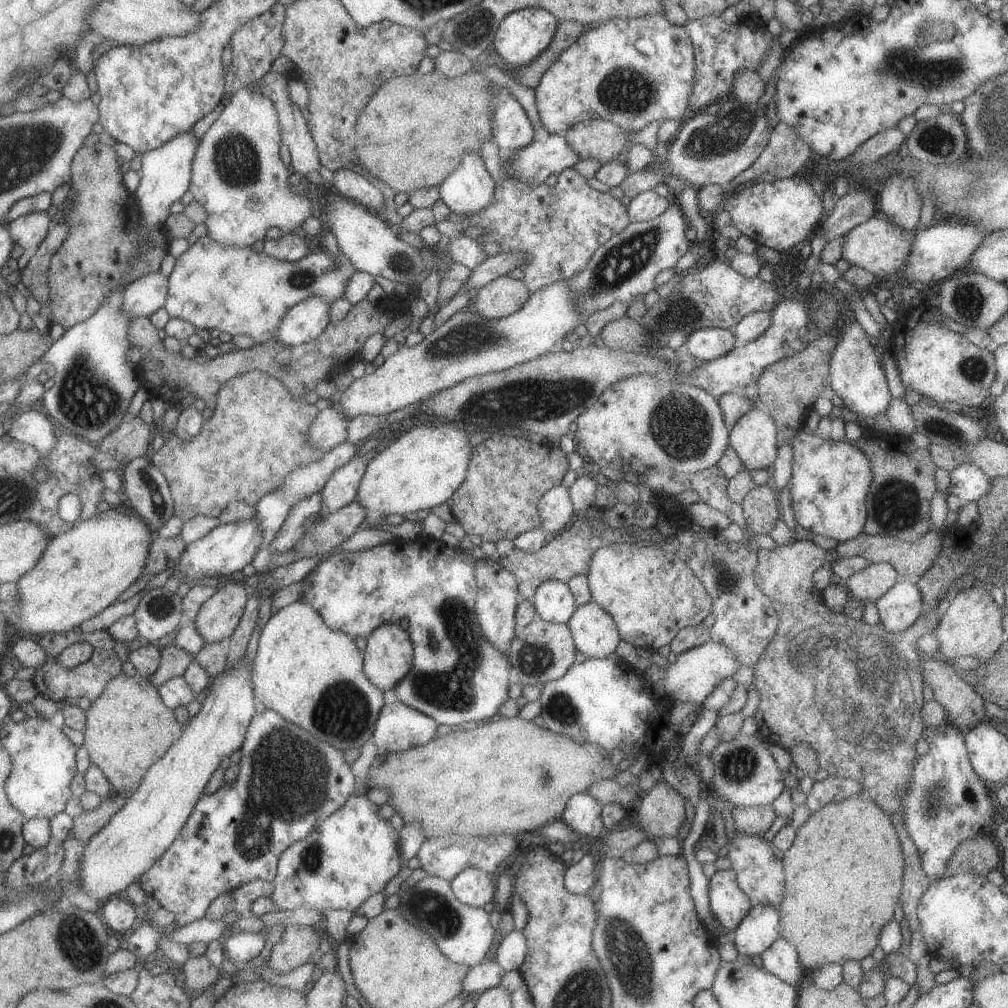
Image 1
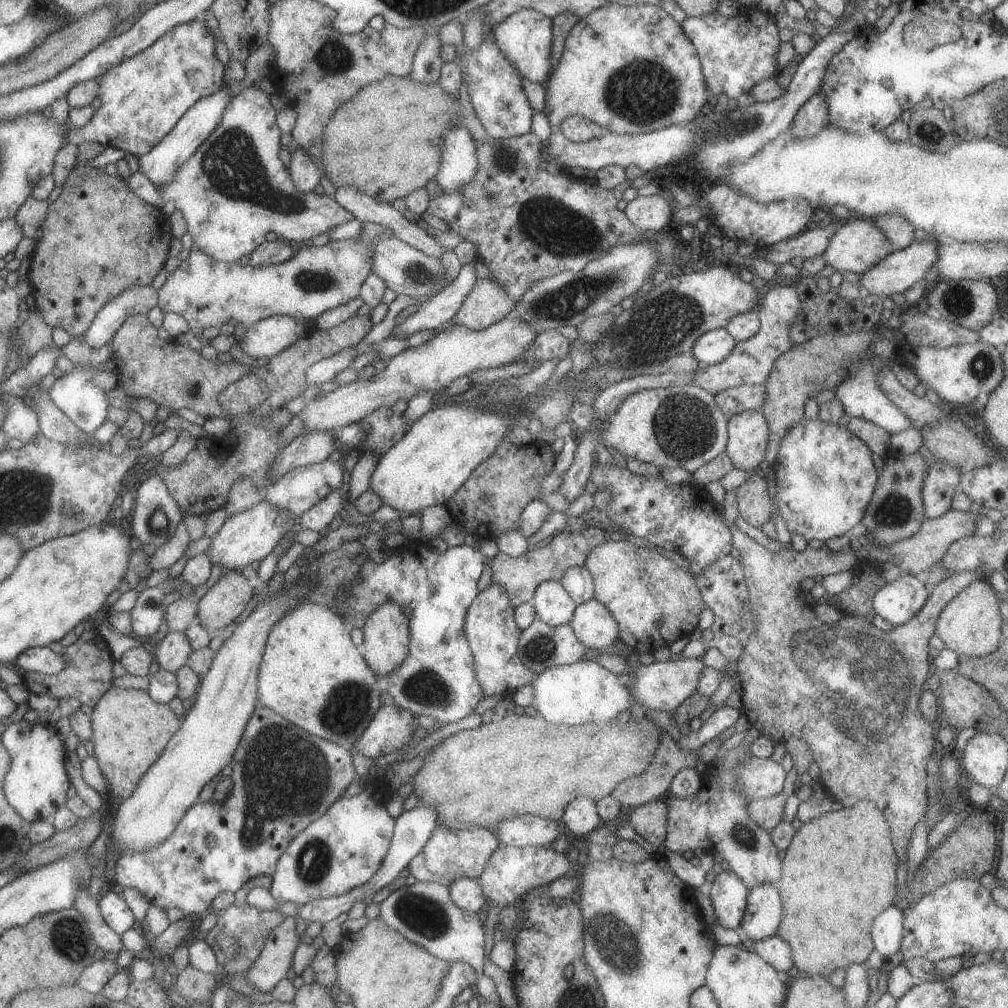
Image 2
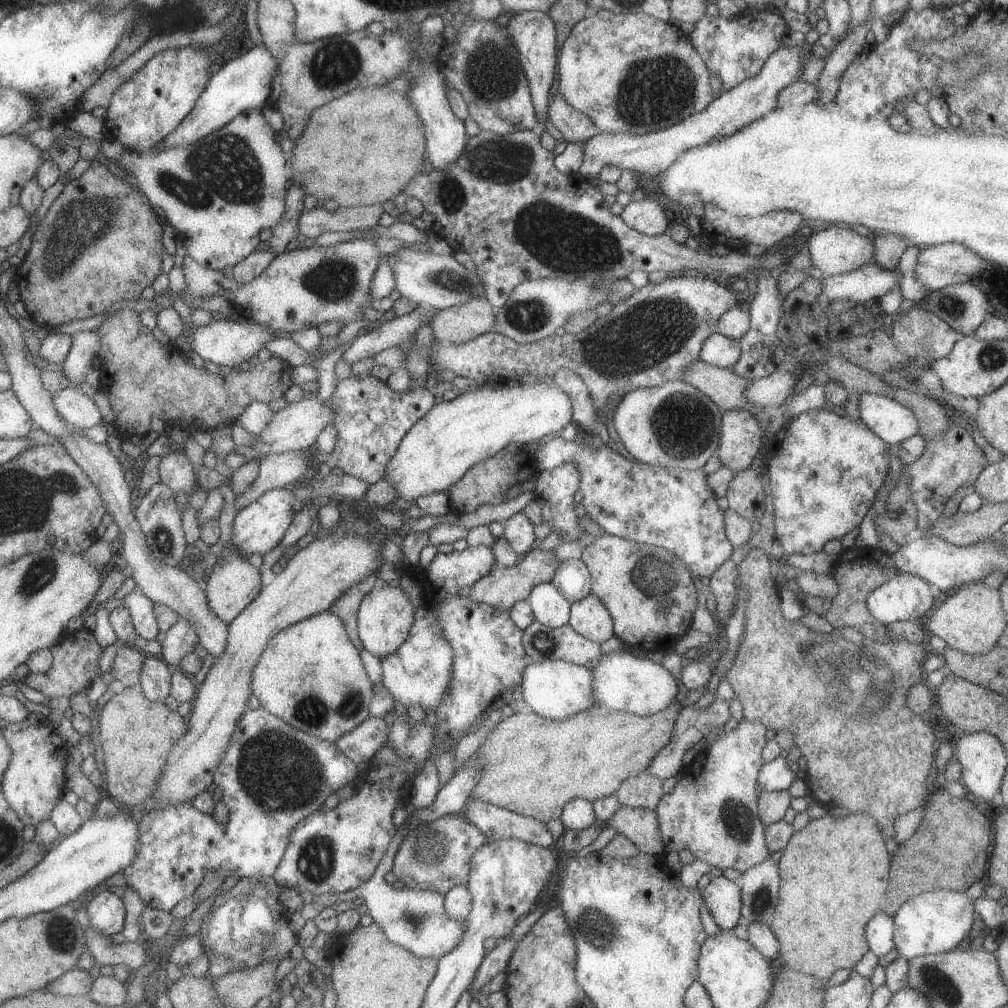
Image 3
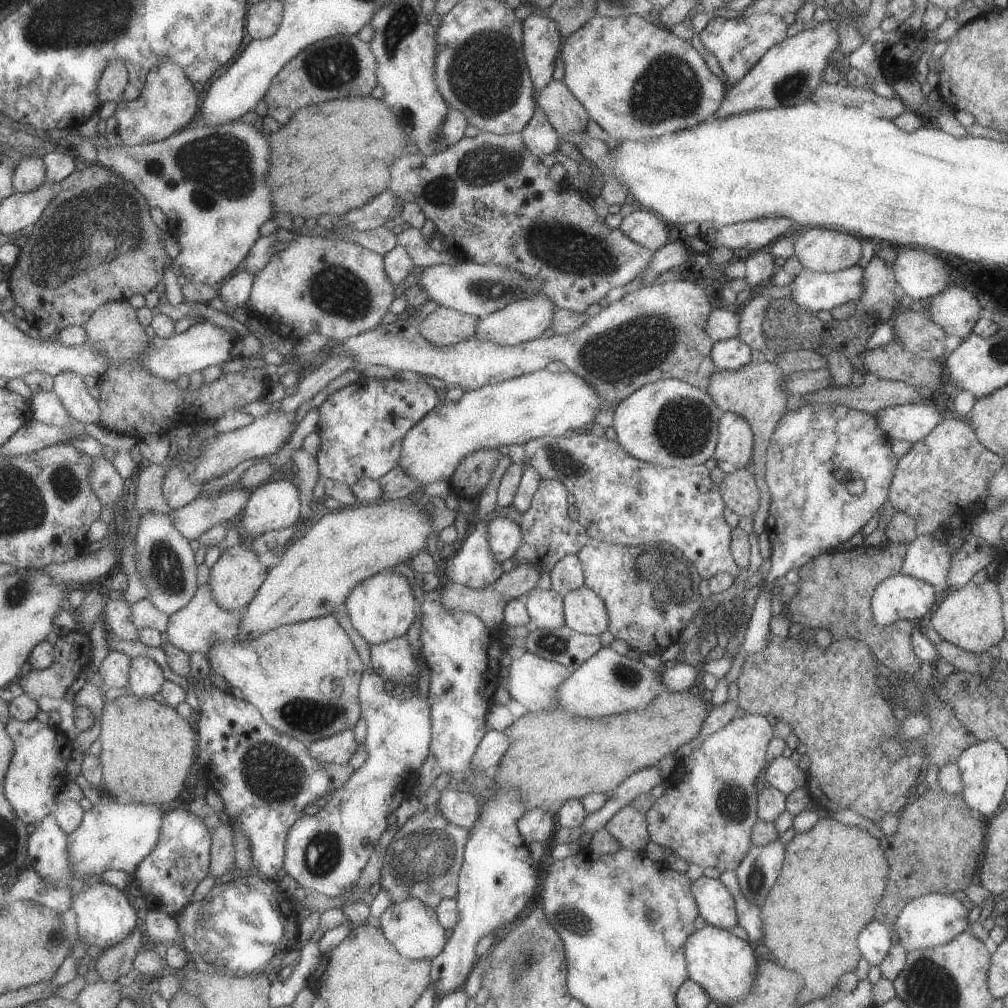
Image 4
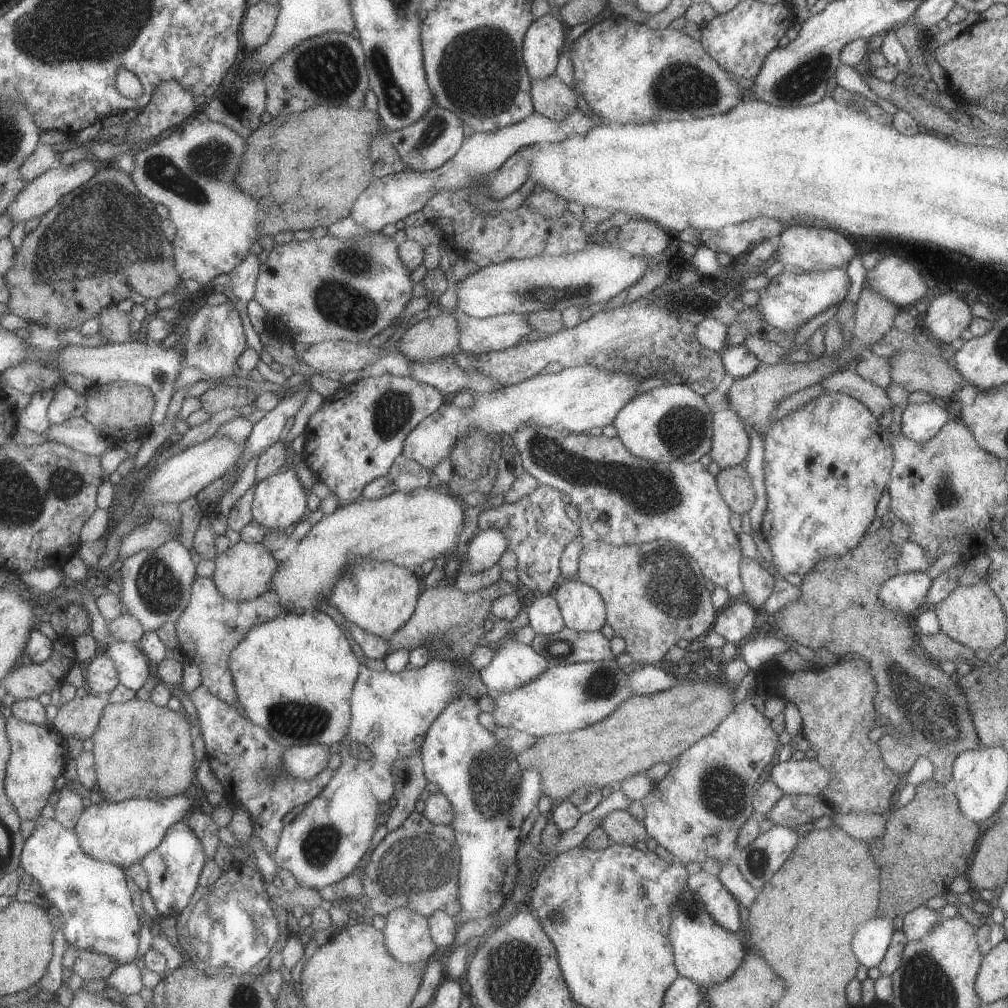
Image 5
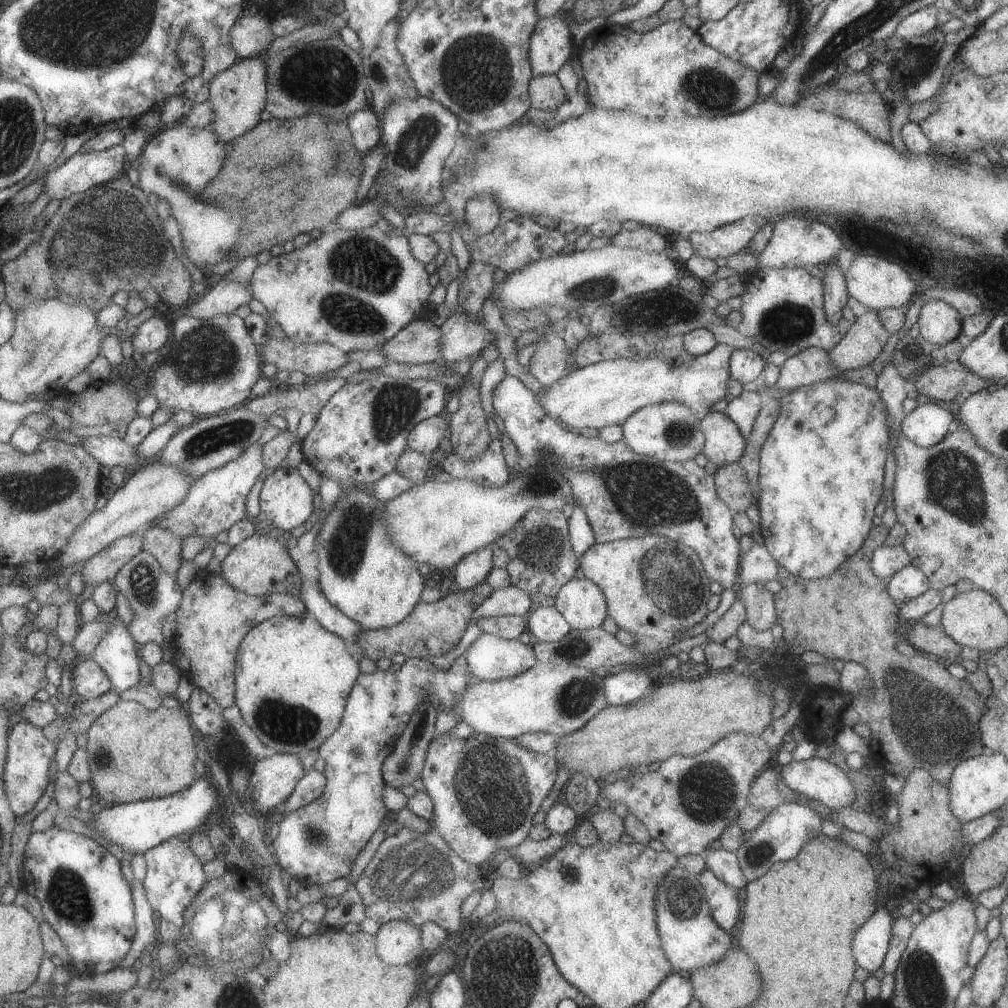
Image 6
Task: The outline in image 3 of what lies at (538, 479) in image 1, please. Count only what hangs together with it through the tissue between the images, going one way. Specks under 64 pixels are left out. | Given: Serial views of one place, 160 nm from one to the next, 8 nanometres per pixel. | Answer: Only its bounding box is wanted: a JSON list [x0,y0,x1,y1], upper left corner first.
[447,447,539,515]

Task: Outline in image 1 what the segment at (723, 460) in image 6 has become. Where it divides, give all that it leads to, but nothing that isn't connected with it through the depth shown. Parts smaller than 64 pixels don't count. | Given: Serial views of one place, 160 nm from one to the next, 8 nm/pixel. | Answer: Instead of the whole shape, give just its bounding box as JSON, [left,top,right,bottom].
[728,407,777,471]

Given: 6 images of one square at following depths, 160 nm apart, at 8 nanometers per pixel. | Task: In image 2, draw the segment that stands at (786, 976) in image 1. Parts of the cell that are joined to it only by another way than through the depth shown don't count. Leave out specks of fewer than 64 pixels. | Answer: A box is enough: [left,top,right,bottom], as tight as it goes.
[753,935,794,974]

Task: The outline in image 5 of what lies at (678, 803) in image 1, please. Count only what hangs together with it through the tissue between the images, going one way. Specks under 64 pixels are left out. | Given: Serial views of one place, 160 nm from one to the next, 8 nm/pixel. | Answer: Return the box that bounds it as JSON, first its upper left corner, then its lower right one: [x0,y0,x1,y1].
[603,809,649,845]

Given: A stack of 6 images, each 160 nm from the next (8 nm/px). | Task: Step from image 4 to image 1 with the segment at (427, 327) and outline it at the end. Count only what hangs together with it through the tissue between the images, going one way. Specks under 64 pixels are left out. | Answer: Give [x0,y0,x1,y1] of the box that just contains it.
[467,275,530,319]

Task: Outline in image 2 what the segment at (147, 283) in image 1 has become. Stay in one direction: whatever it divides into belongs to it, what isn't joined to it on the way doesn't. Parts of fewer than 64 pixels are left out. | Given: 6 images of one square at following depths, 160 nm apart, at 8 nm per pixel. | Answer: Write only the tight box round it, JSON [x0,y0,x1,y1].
[80,286,157,350]

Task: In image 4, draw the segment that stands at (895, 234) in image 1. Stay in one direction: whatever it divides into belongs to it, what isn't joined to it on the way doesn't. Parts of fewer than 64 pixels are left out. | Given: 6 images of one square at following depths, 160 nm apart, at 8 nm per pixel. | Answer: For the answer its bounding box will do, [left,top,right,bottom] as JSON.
[794,227,861,273]

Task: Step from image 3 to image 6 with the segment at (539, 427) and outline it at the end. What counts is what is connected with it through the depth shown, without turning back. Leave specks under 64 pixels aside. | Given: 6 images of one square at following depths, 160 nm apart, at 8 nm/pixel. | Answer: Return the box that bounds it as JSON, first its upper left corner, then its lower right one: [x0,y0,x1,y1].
[407,344,732,456]

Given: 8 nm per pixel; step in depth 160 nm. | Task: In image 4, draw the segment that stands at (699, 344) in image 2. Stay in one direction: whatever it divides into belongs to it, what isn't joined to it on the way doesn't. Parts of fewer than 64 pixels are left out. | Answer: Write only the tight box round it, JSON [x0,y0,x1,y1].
[709,337,751,370]

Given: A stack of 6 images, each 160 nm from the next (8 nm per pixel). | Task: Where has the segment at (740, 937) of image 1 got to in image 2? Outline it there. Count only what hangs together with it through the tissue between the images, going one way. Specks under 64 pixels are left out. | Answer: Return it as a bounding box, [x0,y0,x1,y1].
[740,882,782,940]

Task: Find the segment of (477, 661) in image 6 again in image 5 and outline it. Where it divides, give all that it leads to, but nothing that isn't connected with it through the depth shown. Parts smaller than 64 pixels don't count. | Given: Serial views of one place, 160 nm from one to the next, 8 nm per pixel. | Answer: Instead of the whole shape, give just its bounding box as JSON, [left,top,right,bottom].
[478,638,550,693]

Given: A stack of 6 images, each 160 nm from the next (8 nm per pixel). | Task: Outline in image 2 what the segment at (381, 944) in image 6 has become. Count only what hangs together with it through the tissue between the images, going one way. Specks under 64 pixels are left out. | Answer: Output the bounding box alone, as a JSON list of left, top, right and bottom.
[379,882,485,973]

